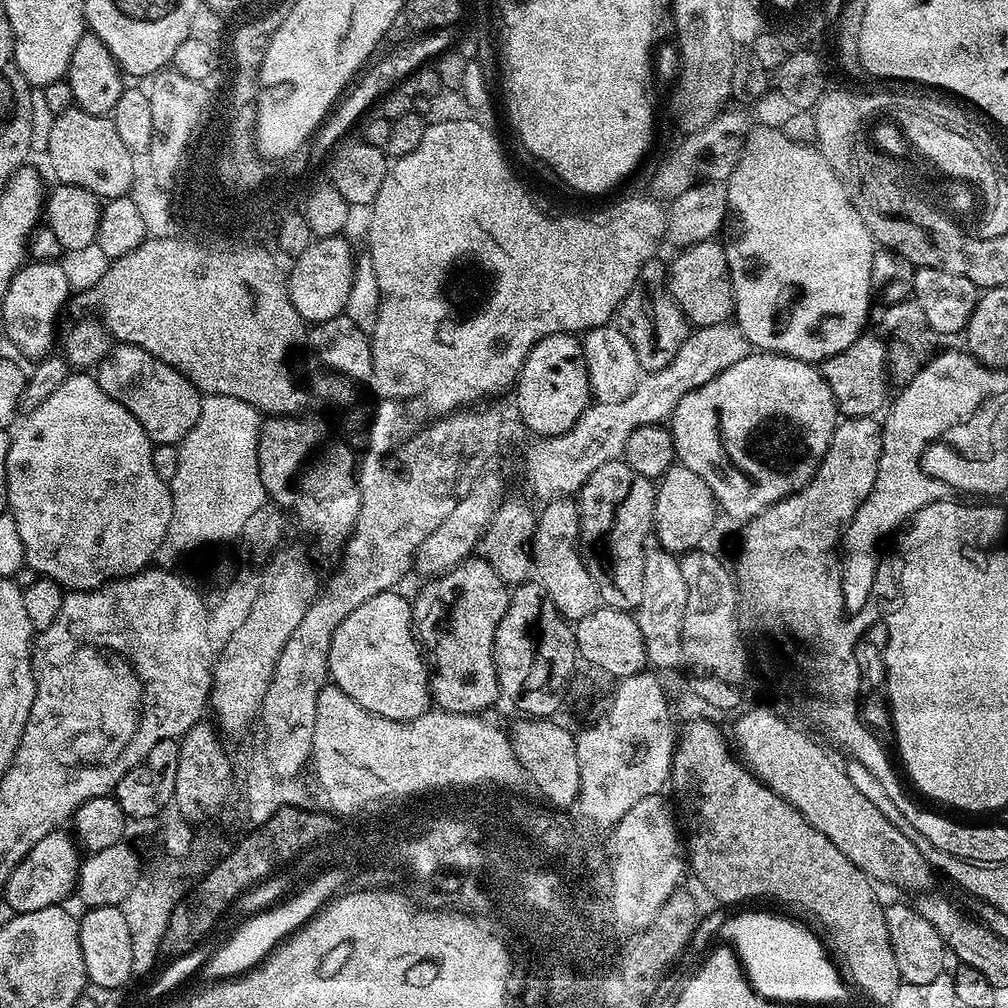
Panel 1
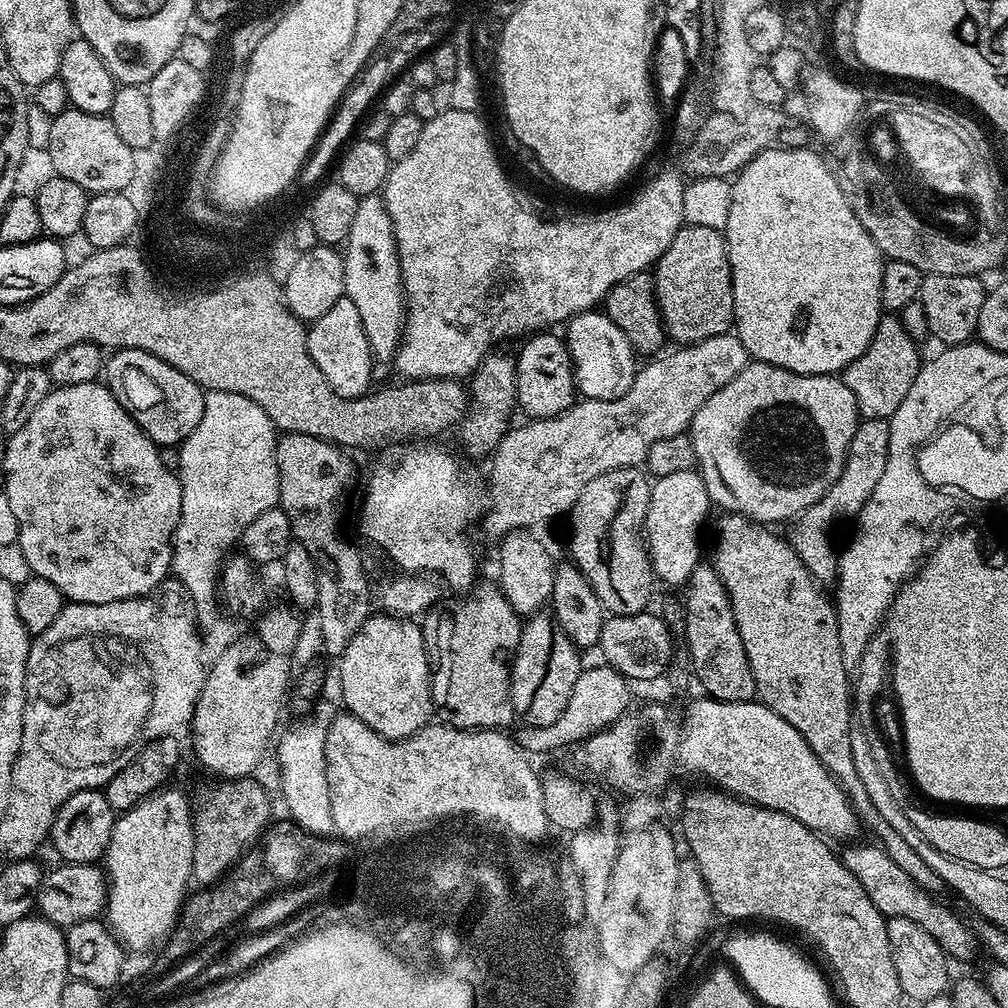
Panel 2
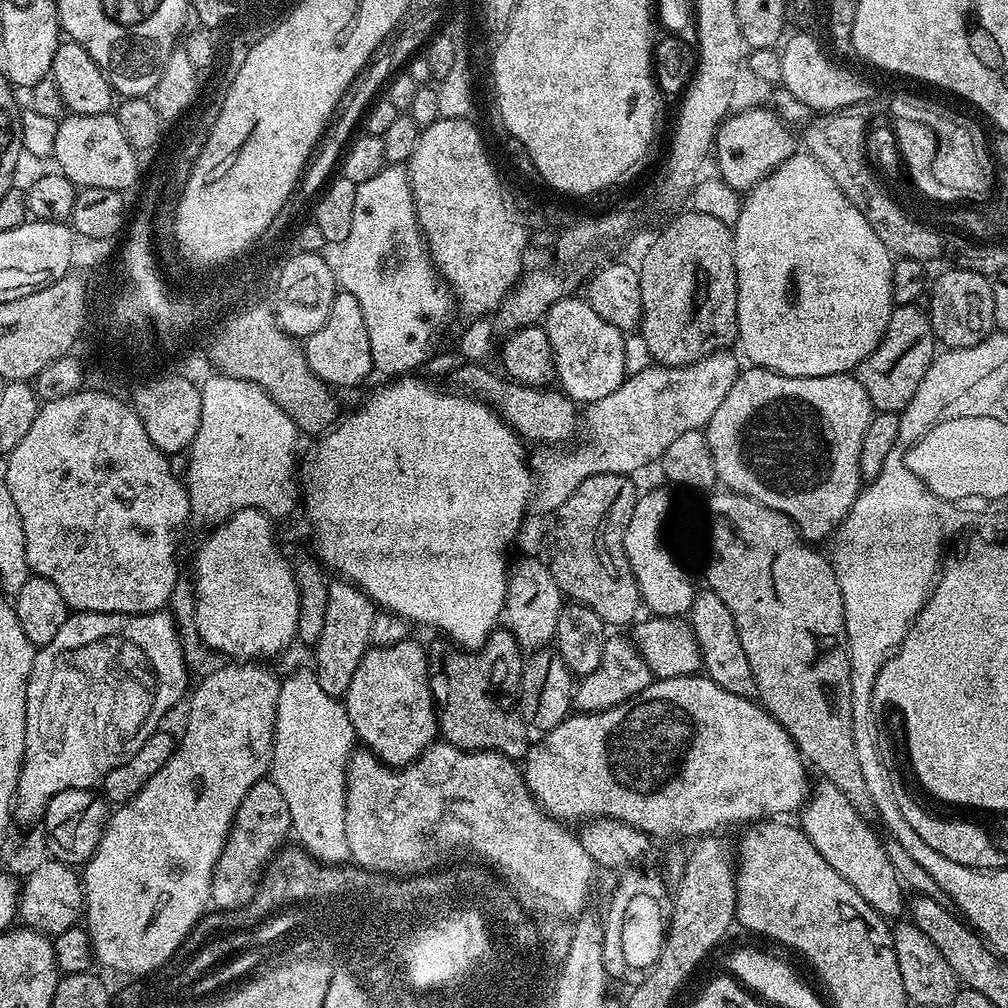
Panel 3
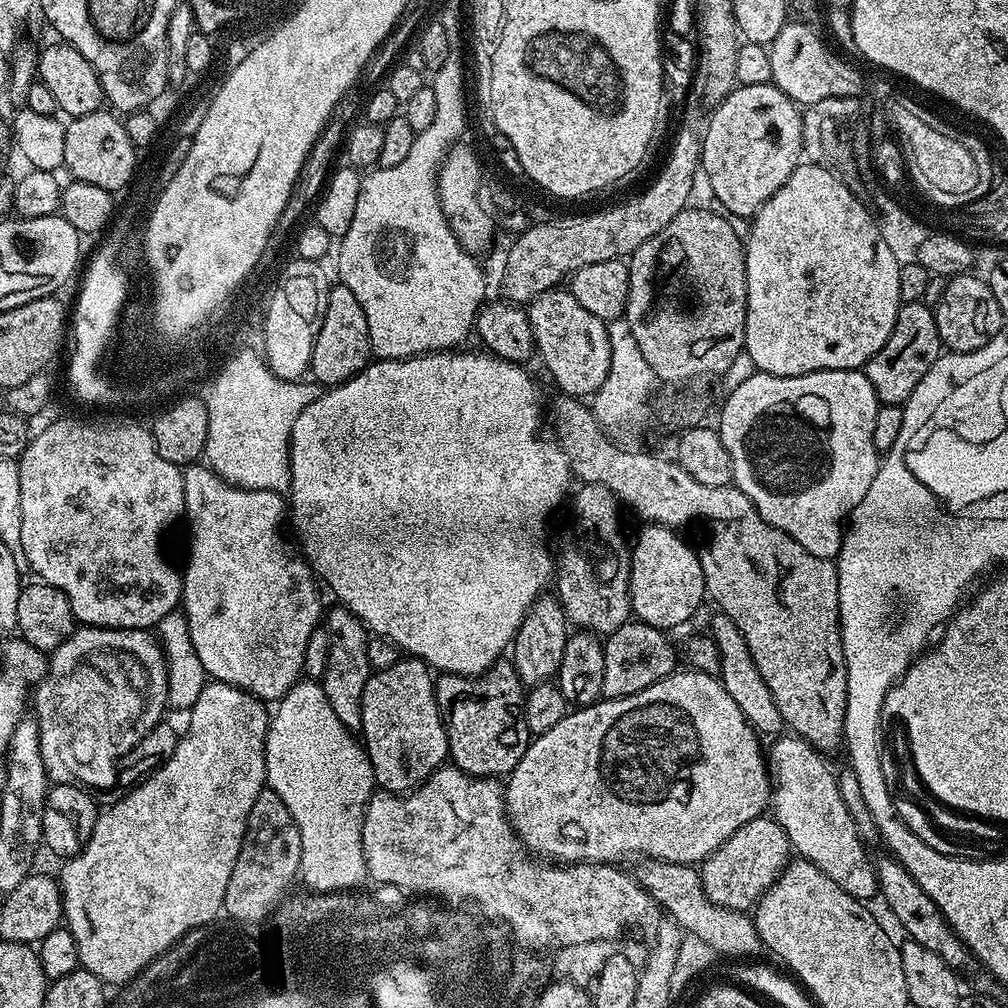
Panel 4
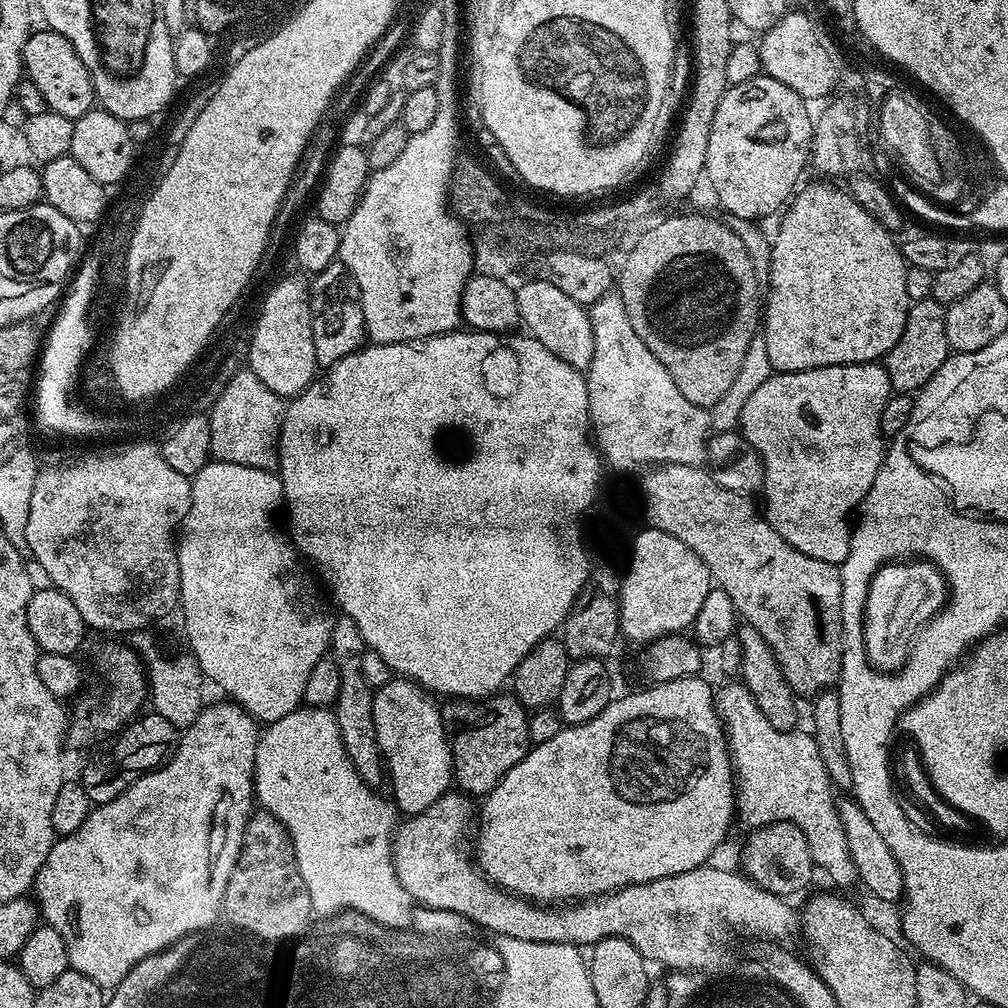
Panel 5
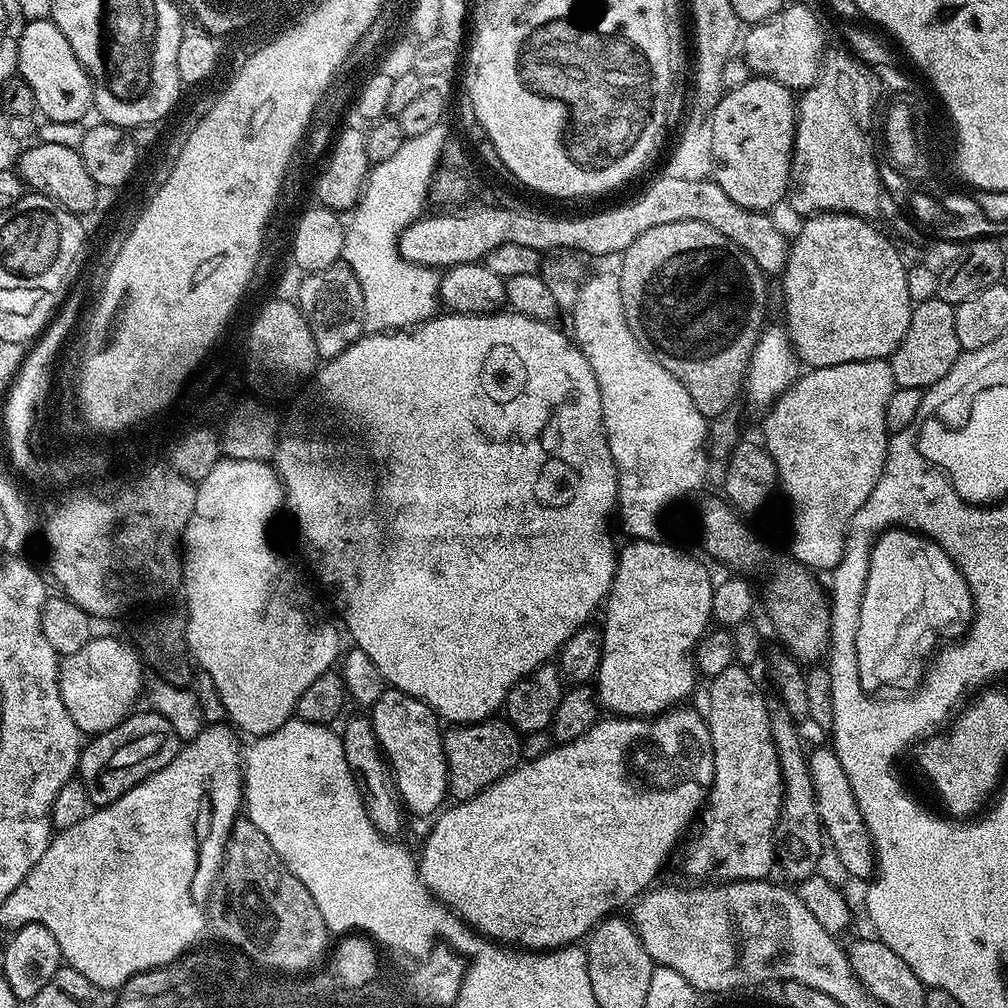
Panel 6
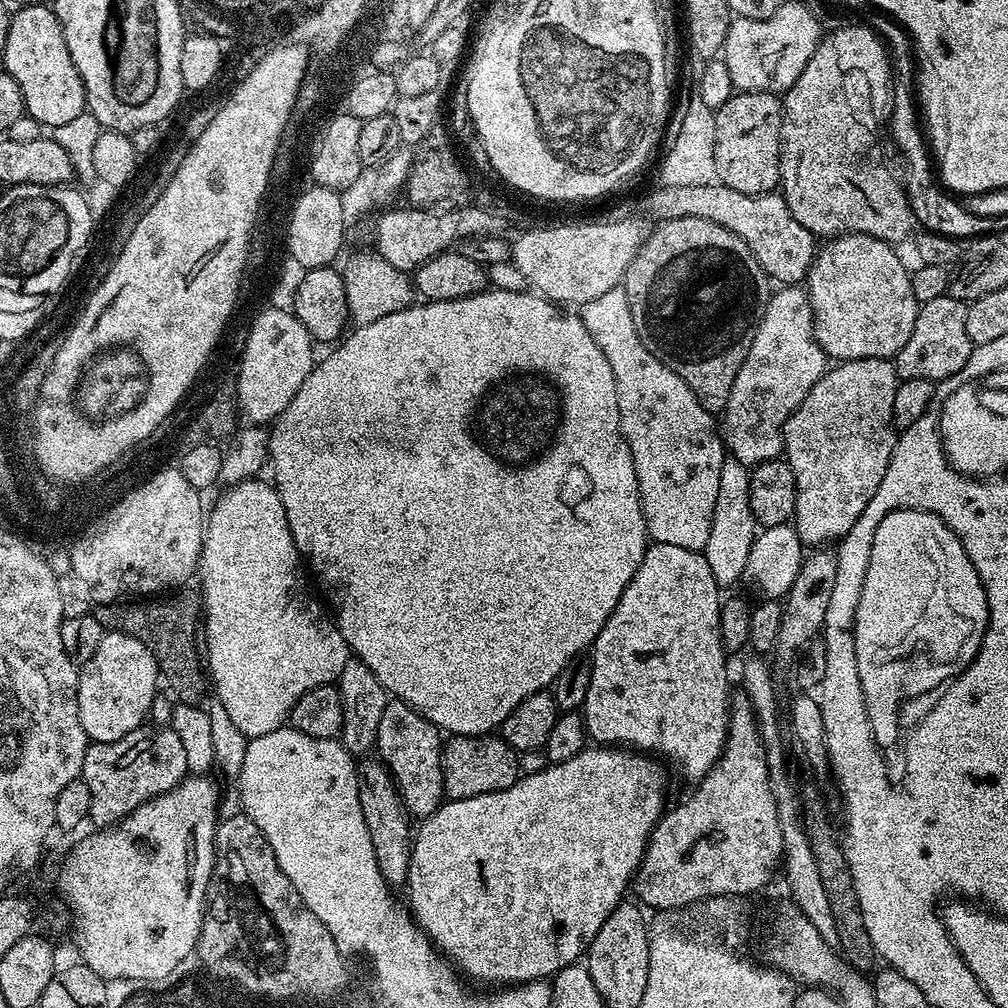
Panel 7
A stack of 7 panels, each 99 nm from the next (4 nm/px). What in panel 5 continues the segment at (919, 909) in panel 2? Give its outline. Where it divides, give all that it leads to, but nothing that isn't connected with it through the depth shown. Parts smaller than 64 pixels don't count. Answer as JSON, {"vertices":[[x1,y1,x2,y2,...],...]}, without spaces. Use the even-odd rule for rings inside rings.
{"vertices":[[732,682,721,683,724,685,715,689,714,703,728,737,728,751,732,753,739,823,741,820,749,829,754,829,779,820,790,821,806,834,813,865,819,871,821,868,836,884,855,885,854,858,850,858,850,846,846,846,846,834,836,809,838,796,814,736,801,730,774,730,743,682,728,683]]}

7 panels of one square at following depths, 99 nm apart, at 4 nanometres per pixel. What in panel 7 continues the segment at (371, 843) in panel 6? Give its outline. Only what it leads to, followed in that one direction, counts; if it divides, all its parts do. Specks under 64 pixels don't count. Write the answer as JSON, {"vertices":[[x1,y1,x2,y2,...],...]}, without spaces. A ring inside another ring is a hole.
{"vertices":[[281,726,275,728,270,734,251,737,247,744,248,749,244,752,244,761,240,764,240,800,244,803,243,815,249,816,254,822,254,826,258,826,262,830,266,842,270,842,274,854,278,858,278,866,284,871,286,878,290,878,293,890,306,901,308,909,314,914,318,914,318,922,333,928,335,941,342,944,345,957,365,958,373,956,375,960,378,960,380,948,388,942,394,960,424,960,424,952,429,952,434,945,431,940,425,938,424,929,416,923,415,919,405,909,404,913,392,901,392,896,388,893,391,892,390,885,385,882,378,870,378,862,374,858,374,846,370,842,370,832,365,829,366,818,362,818,362,802,358,802,358,778,356,777,358,764,352,753,344,749,344,745,339,739,308,737,291,726]]}

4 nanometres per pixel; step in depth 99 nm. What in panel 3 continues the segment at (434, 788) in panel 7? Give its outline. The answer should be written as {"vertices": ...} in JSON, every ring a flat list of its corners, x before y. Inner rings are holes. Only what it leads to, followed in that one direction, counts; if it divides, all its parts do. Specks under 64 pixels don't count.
{"vertices":[[409,638,394,646,369,647,362,662,358,662,358,670,354,670,354,678,350,678,348,693,342,698,357,741,393,768,414,763,438,736,428,656,414,640]]}

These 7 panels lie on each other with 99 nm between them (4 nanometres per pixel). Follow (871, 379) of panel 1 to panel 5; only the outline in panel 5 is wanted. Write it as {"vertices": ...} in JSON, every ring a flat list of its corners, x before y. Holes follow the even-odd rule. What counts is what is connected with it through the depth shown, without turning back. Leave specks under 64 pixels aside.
{"vertices":[[931,298,915,301,908,309,906,326,894,342,882,366,888,371,893,389,900,394,916,394,950,354,944,321,945,305]]}

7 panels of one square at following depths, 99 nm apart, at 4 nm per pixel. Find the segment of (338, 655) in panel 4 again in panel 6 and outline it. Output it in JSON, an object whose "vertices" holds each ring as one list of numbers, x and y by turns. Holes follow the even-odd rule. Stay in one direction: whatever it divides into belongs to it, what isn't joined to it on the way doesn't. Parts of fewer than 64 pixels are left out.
{"vertices":[[367,715,350,717,344,724,342,739,348,768,352,772,352,777,356,779,358,794,366,806,366,814,370,822,383,836,399,837,396,835,404,824,406,809,400,803,400,792,396,789,396,780,392,777,392,770,388,766,384,753,380,751,380,743,374,734,371,719]]}

